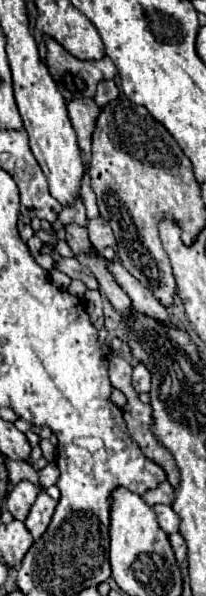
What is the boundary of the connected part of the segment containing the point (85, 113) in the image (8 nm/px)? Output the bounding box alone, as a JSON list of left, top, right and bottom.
[67,98,101,154]

